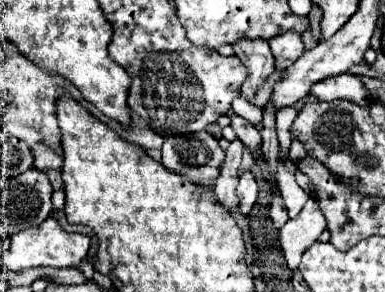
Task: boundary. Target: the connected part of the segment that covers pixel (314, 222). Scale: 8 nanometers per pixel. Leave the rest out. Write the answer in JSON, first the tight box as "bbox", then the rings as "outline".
{"bbox":[279,198,325,270],"outline":[[[309,198],[309,202],[303,206],[301,214],[295,220],[285,222],[285,226],[279,230],[279,242],[291,270],[299,266],[305,248],[309,248],[309,244],[319,238],[325,226],[325,216],[313,198]]]}

